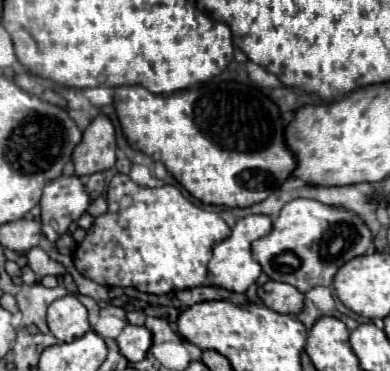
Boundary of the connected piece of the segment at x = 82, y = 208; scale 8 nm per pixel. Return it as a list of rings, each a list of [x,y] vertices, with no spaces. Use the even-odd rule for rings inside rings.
[[[61,175],[53,179],[41,197],[41,225],[43,235],[55,243],[59,235],[63,235],[69,223],[76,222],[83,213],[103,215],[107,211],[107,201],[97,197],[91,199],[87,185],[79,175]]]

